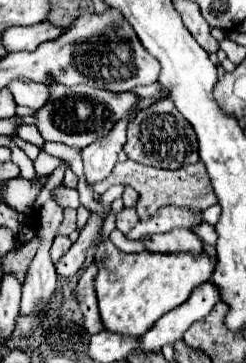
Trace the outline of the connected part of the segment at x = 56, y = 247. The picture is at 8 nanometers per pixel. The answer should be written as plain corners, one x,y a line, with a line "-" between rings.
58,235
56,239
54,239
54,243
52,243
52,261
56,263
68,249
70,249
70,245
72,245
72,241
66,237
66,235

